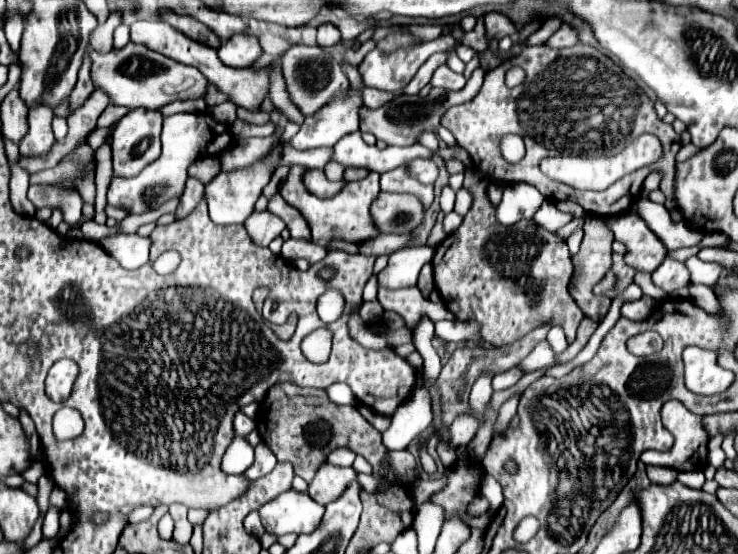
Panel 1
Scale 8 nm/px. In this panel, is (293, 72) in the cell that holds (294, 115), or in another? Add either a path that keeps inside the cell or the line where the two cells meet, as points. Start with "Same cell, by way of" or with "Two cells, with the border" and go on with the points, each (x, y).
Two cells, with the border (278, 66), (282, 68), (282, 74), (286, 83), (286, 90), (289, 94), (290, 100), (299, 108), (299, 111), (301, 111), (301, 113), (304, 116)

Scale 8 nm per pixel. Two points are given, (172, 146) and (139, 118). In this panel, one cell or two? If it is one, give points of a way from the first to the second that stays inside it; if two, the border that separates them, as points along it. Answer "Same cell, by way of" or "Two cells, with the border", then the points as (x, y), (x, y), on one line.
Two cells, with the border (114, 174), (123, 177), (135, 176), (160, 157), (162, 151), (160, 136), (164, 118)

